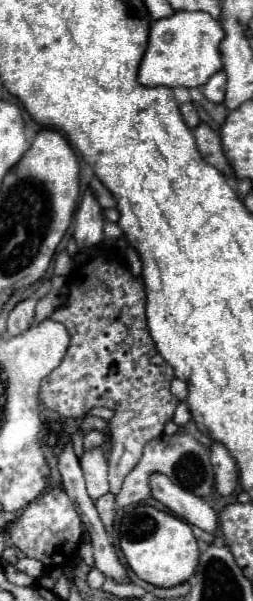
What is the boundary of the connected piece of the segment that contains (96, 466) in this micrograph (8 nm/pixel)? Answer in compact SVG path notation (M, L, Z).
M95 446L83 452L81 456L81 468L87 480L87 492L93 500L97 500L99 496L109 492L109 484L107 484L107 458L105 452Z

